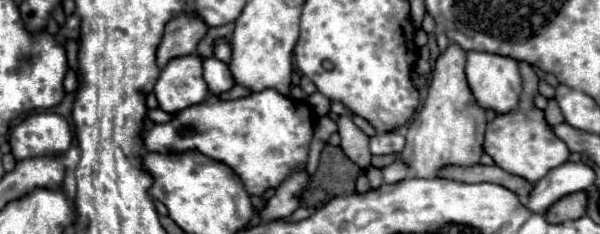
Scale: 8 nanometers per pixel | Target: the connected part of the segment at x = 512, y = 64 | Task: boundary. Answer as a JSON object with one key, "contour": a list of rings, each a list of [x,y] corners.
{"contour":[[[467,51],[467,81],[477,99],[477,103],[485,109],[493,109],[495,113],[509,113],[517,107],[519,95],[523,89],[523,79],[519,71],[519,61],[513,57],[503,57],[485,51]]]}

